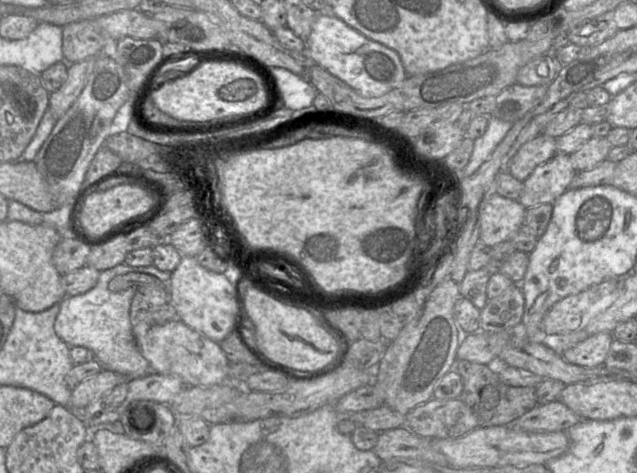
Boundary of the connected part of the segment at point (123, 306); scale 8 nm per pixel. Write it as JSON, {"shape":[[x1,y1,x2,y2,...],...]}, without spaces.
{"shape":[[124,262,100,271,95,287,81,295,66,296,60,302,60,311,54,323,54,331,69,347,80,346,91,350,103,370,120,373,128,379,138,379,153,372,148,361,137,348,130,322,131,302,139,287,130,287,121,292,111,292,108,289,108,284,114,277,130,272,155,276,165,284,167,289,172,273,161,271,154,265,135,267]]}

